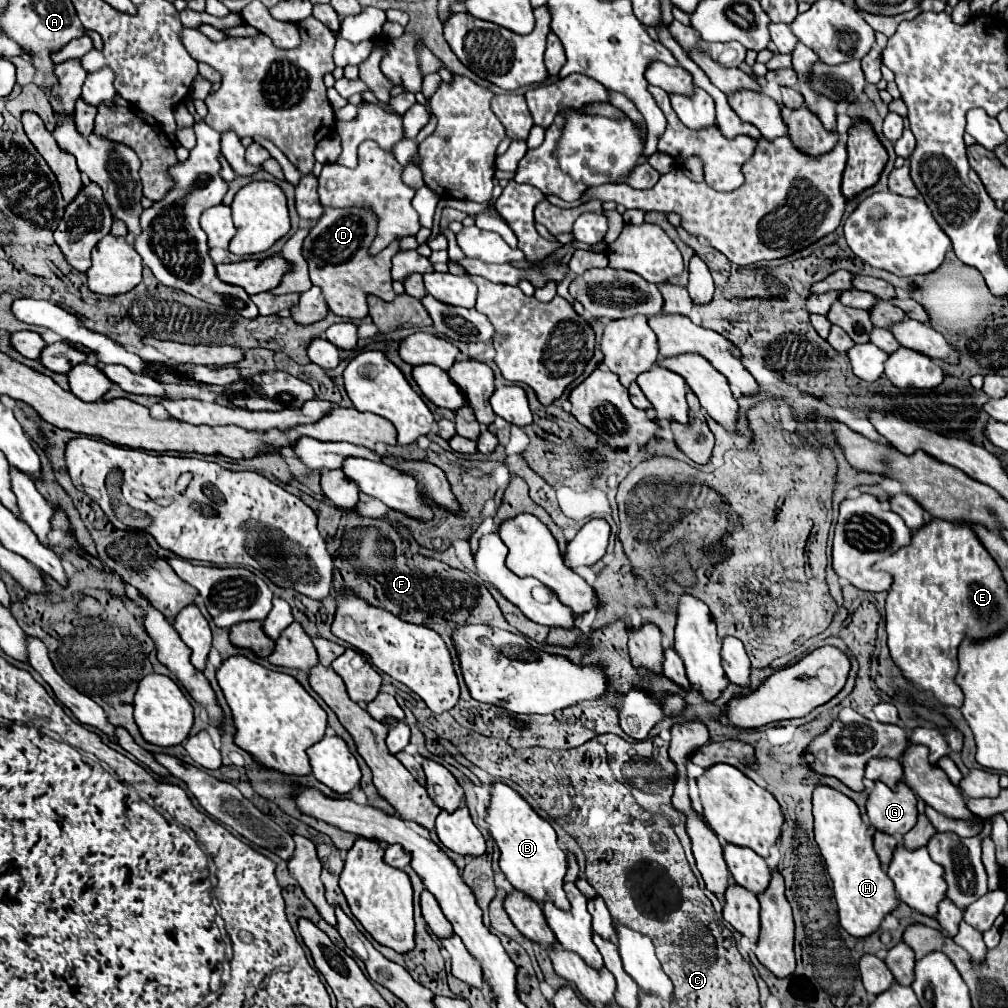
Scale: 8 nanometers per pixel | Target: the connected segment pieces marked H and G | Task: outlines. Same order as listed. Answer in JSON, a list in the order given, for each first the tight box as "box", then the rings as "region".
[{"box":[812,786,897,938],"region":[[[829,786],[815,787],[812,804],[815,842],[833,882],[839,922],[851,936],[865,938],[879,930],[883,918],[897,908],[895,886],[883,872],[873,850],[873,830],[863,824],[857,804]]]},{"box":[867,782,917,838],"region":[[[877,782],[869,800],[867,800],[869,826],[883,834],[893,834],[901,838],[917,822],[915,794],[905,786],[897,786],[897,792],[891,792],[885,784]]]}]

